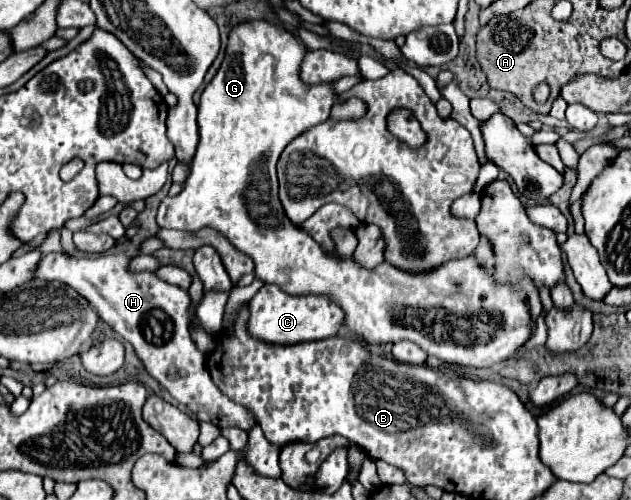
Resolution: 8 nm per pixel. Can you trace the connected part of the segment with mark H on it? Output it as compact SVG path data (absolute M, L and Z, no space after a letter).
M48 254L40 260L36 278L66 282L78 290L78 294L82 294L98 310L100 318L134 346L148 374L154 376L178 402L188 406L188 410L192 410L198 420L212 422L218 428L236 426L244 432L250 432L258 420L248 408L232 402L218 390L218 386L214 386L206 370L206 356L190 338L190 294L180 286L160 280L154 272L128 270L130 260L132 256L128 254L104 254L98 258Z

